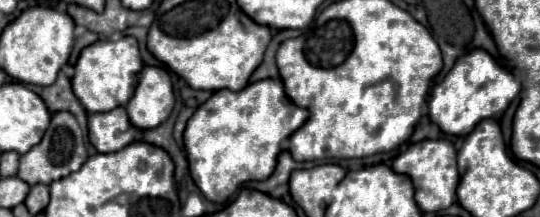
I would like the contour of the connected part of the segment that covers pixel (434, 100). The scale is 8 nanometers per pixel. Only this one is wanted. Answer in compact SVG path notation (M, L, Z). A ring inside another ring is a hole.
M473 50L467 56L461 56L453 70L439 82L429 96L428 115L445 134L467 136L481 120L499 118L513 98L519 94L519 82L515 76L505 70L491 54L485 50Z

